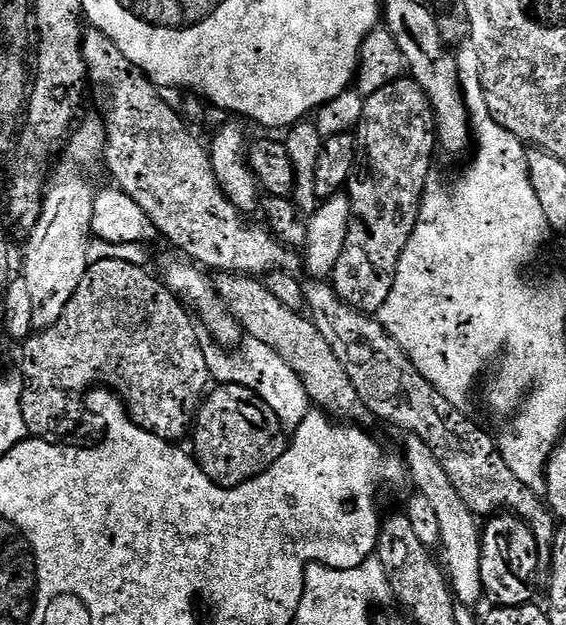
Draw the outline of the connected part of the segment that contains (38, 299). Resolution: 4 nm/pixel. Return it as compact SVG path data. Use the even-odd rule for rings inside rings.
M91 114L83 120L70 133L64 145L52 184L45 193L41 216L28 235L30 238L21 276L30 289L34 331L50 328L59 320L91 263L89 252L93 241L94 198L97 192L89 182L88 172L104 157L106 132L104 119L99 114Z

